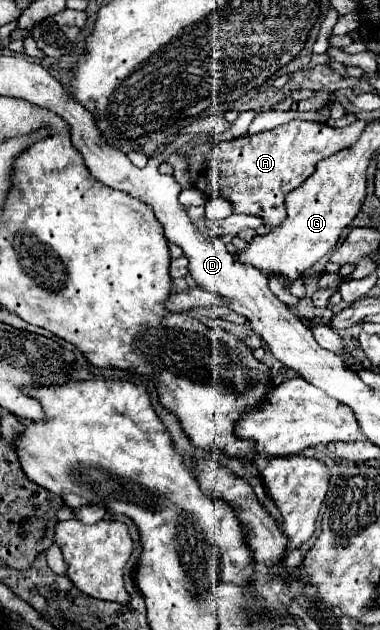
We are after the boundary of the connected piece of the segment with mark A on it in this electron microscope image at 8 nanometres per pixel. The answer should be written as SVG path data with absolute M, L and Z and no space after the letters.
M294 119L272 131L242 135L222 143L196 145L190 151L190 175L194 187L200 189L208 199L224 197L232 203L234 213L258 215L264 219L264 225L274 227L284 221L286 195L300 187L300 183L314 173L320 159L356 143L364 127L364 121L334 129L326 123Z

